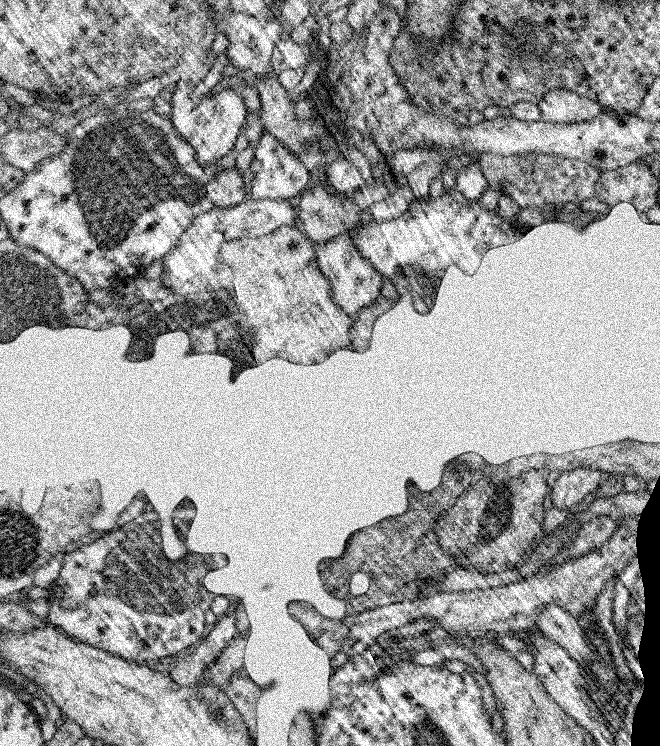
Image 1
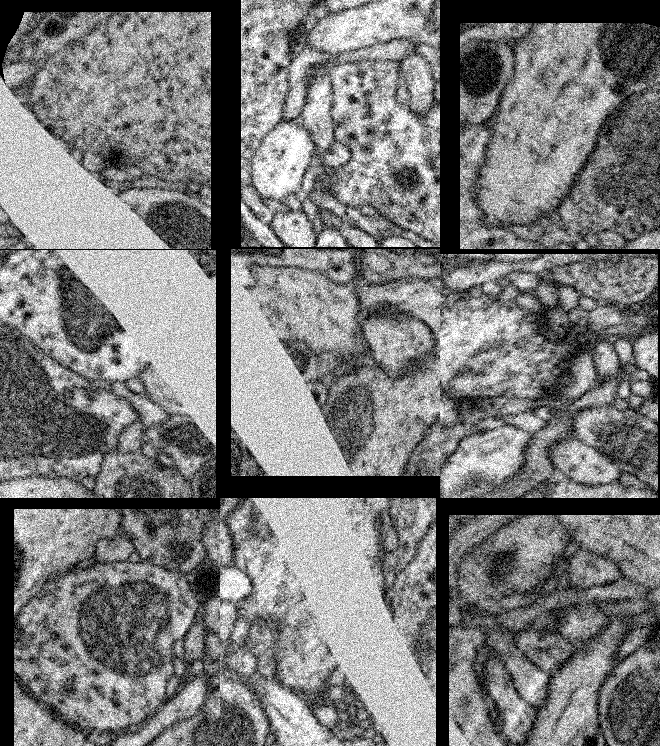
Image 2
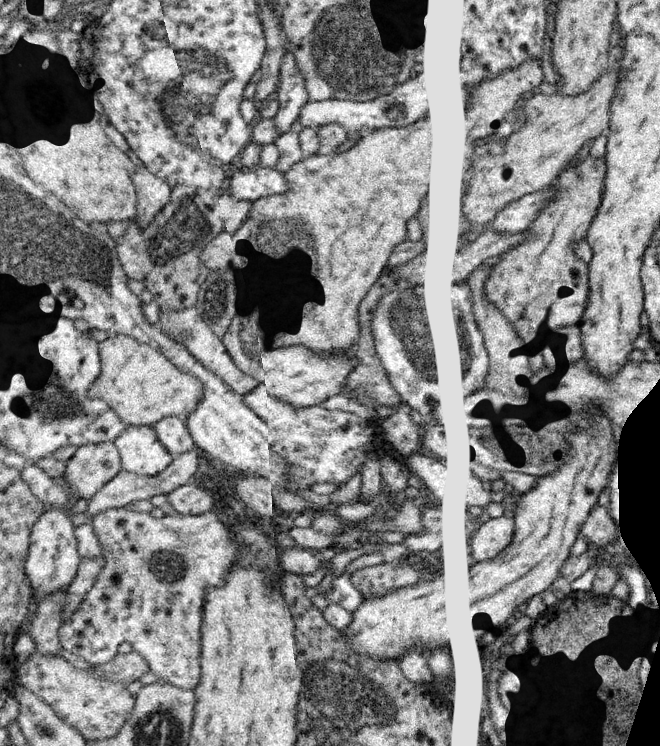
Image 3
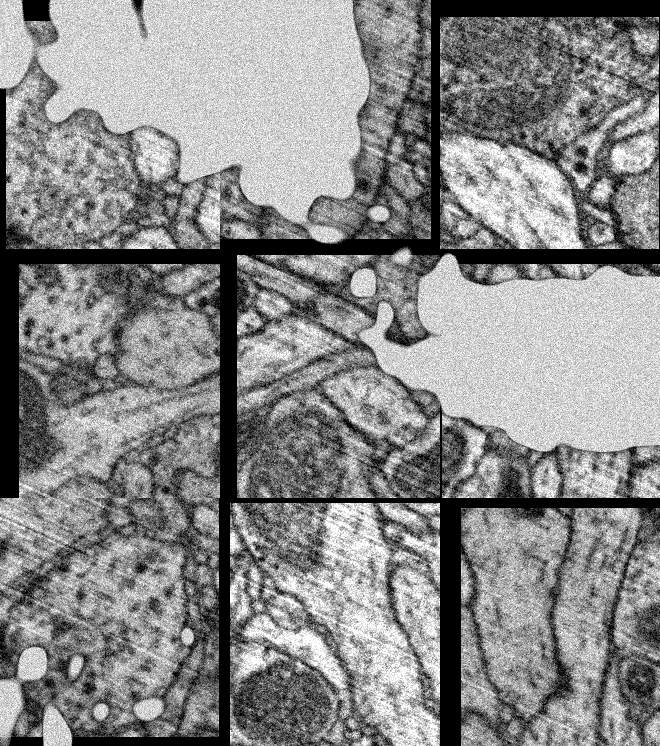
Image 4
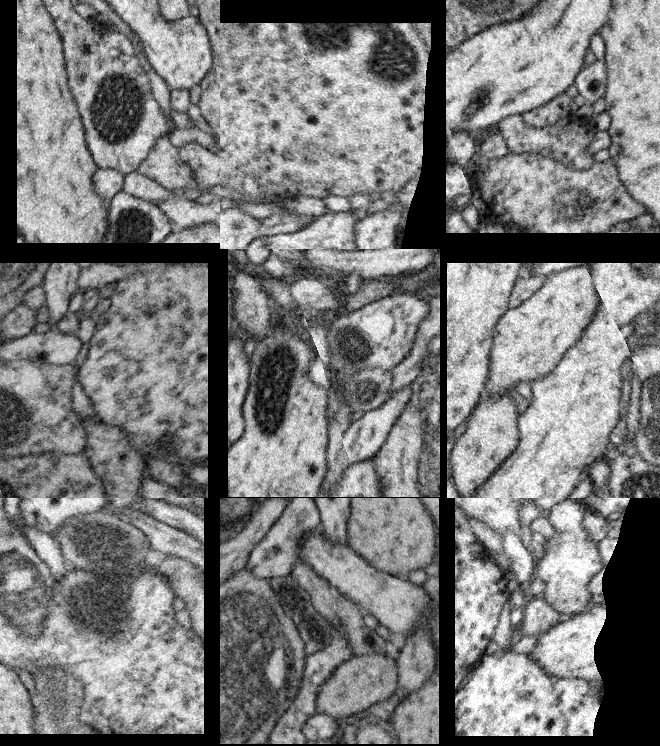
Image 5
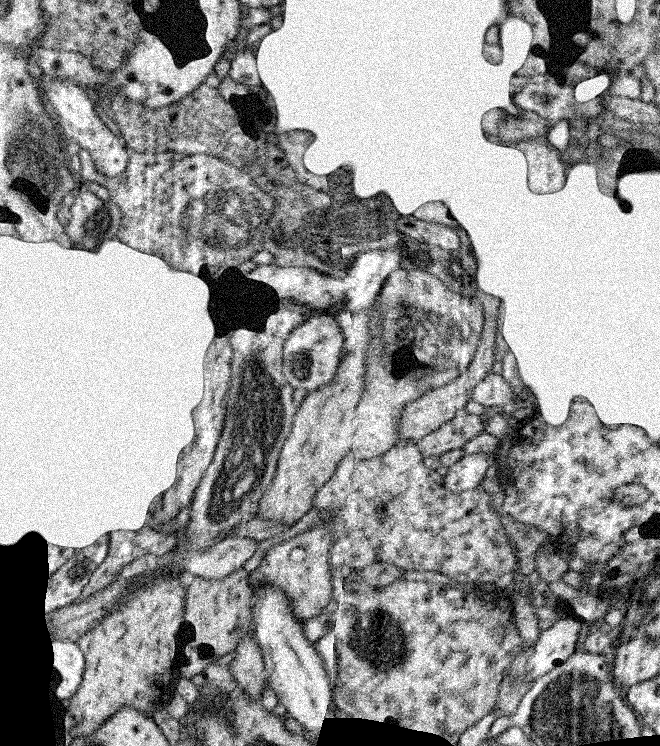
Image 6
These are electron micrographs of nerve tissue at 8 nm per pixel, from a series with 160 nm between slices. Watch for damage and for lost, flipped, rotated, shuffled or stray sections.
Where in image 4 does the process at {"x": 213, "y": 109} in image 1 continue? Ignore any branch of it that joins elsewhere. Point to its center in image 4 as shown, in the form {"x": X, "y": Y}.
{"x": 160, "y": 142}

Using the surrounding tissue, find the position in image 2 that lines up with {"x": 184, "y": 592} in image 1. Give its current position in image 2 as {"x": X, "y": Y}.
{"x": 150, "y": 660}

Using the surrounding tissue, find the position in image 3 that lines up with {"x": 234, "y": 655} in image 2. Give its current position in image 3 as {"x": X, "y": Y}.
{"x": 332, "y": 131}

